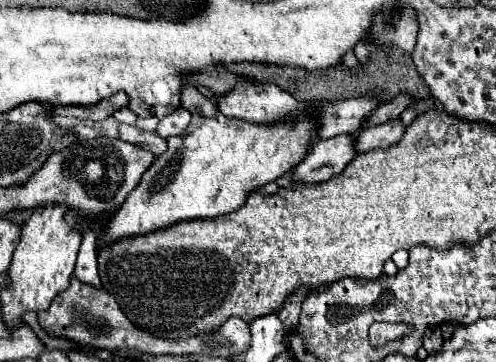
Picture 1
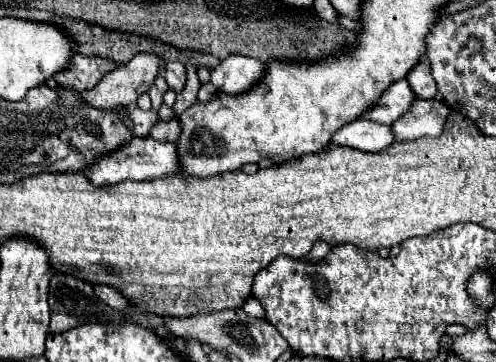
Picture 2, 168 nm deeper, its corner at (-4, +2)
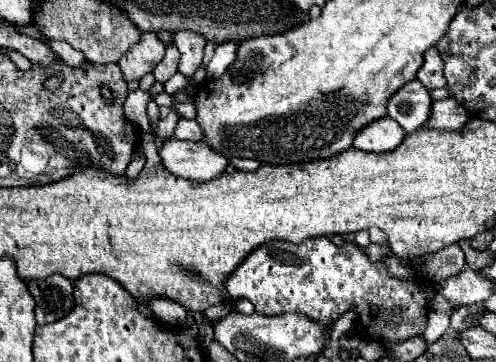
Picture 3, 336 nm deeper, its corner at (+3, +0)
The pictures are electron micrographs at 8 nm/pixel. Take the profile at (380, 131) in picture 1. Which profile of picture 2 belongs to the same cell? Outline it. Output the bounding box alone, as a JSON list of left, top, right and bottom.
[391,100,449,142]

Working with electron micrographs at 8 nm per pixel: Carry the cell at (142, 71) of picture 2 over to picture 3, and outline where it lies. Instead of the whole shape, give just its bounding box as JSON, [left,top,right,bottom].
[120,32,164,80]

